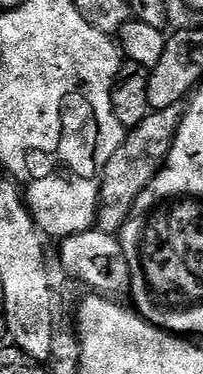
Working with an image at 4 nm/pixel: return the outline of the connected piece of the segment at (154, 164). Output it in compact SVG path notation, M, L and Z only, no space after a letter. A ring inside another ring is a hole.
M181 105L156 110L127 133L126 139L112 152L108 164L100 170L100 205L96 219L96 228L100 232L117 235L136 196L140 194L158 174L158 169L166 162L167 155L174 143L178 125L182 122L184 110Z

